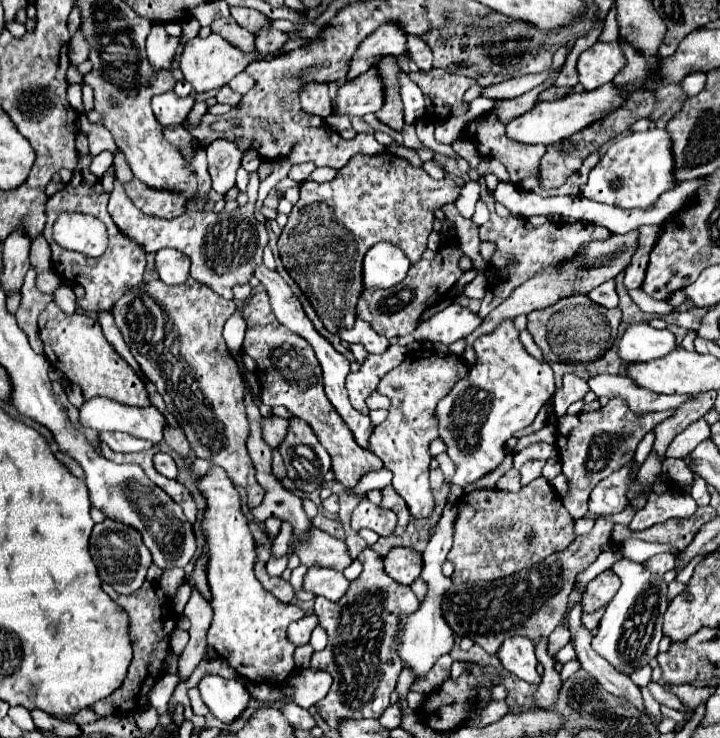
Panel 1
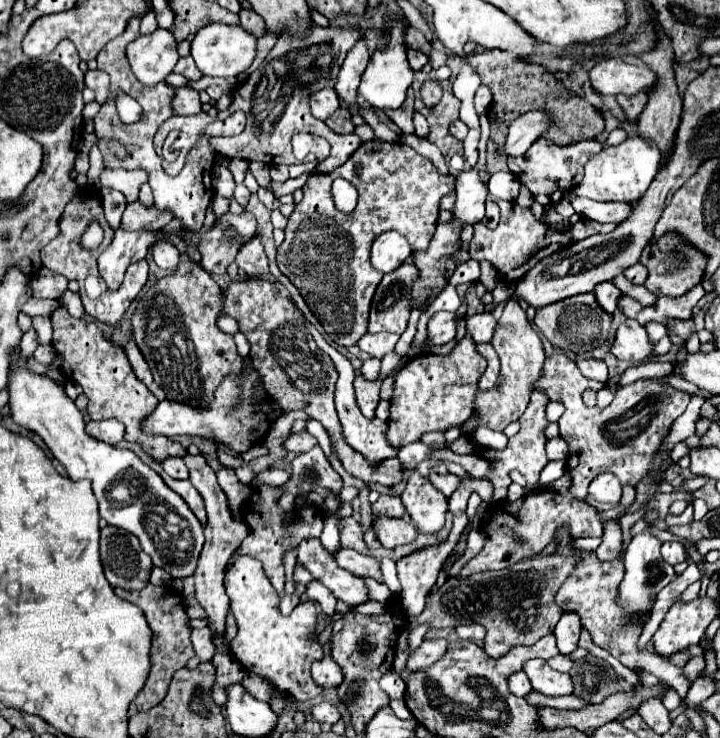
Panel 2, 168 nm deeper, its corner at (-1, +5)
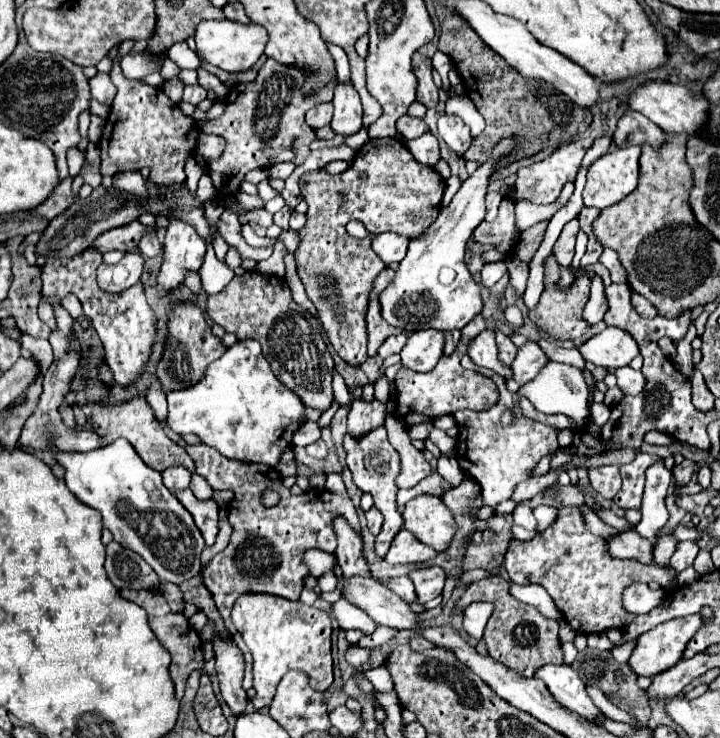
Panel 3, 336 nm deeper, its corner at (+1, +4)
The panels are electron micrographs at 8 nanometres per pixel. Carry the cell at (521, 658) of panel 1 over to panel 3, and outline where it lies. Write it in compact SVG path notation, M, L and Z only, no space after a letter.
M546 664L534 676L540 678L548 686L550 694L564 708L580 714L582 718L586 718L590 722L598 722L598 718L602 716L602 710L590 700L590 696L586 694L584 682L570 666Z

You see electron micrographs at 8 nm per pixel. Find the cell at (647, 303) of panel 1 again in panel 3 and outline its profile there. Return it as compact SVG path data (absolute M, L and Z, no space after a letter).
M632 294L632 306L642 318L652 319L658 315L658 310L648 301L638 294Z

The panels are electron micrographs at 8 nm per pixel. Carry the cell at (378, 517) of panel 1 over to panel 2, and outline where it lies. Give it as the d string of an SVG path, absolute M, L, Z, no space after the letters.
M374 517L372 529L374 529L378 541L386 549L404 545L404 543L412 543L418 533L412 523L406 523L404 519L396 519L396 517Z

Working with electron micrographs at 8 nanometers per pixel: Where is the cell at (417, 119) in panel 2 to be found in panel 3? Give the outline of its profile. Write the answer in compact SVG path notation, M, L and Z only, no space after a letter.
M428 132L424 136L420 136L418 140L412 140L412 142L406 142L406 148L412 152L412 156L424 164L424 166L430 166L434 168L440 160L440 150L438 150L438 140Z

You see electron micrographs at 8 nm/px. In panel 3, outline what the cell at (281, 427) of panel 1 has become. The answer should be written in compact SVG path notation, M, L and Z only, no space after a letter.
M318 440L318 442L310 444L310 446L306 448L306 452L308 452L312 458L318 458L318 460L324 460L324 458L328 456L328 448L326 448L324 440Z

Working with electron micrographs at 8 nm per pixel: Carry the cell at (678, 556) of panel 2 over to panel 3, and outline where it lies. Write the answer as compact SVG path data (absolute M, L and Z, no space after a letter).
M690 540L680 541L676 552L674 552L674 556L672 556L672 560L670 560L672 568L674 568L676 572L682 572L682 570L691 567L698 552L699 547L695 542Z

